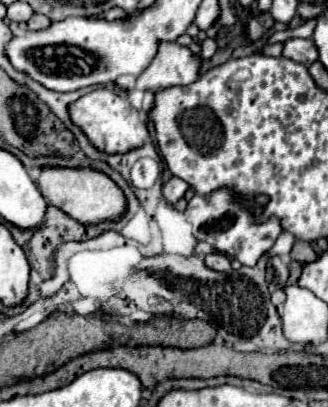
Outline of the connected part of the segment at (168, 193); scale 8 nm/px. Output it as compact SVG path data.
M171 177L171 179L163 185L163 195L165 195L165 199L167 199L169 203L177 203L177 201L185 195L187 189L189 189L189 185L187 185L183 179Z

